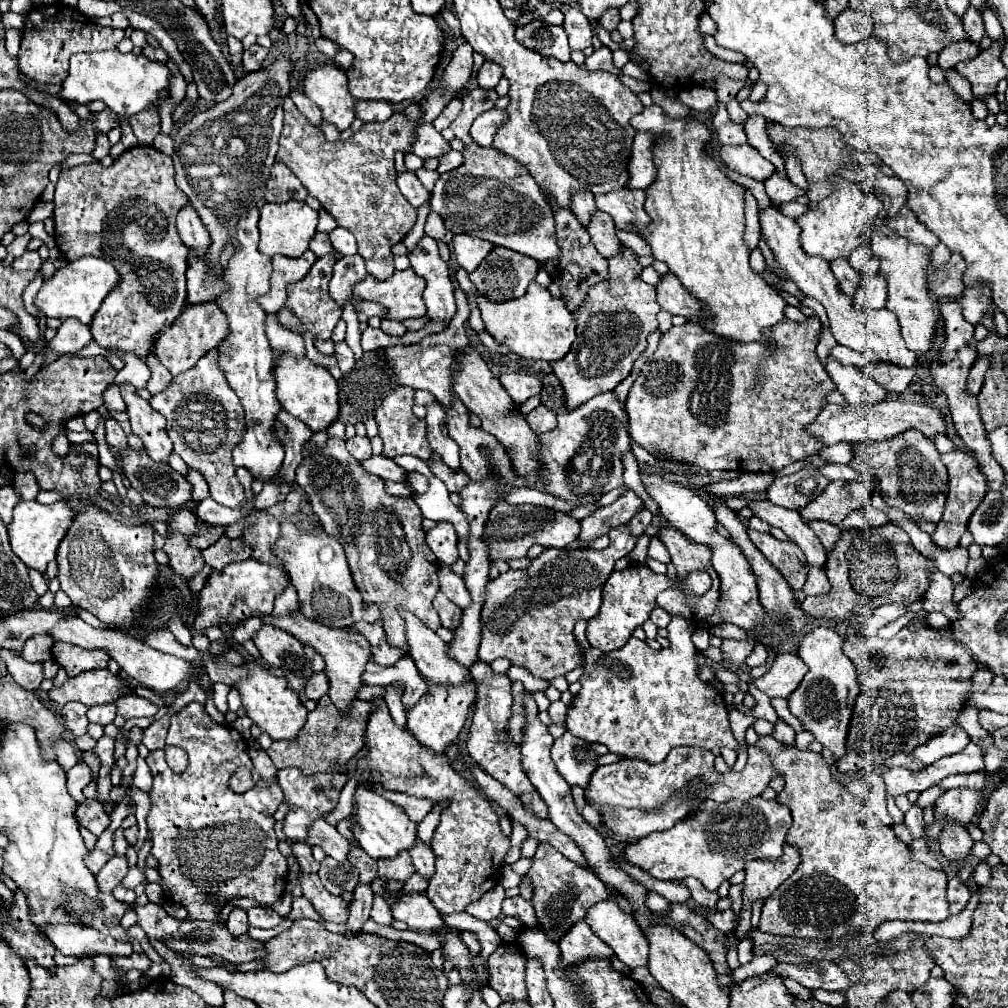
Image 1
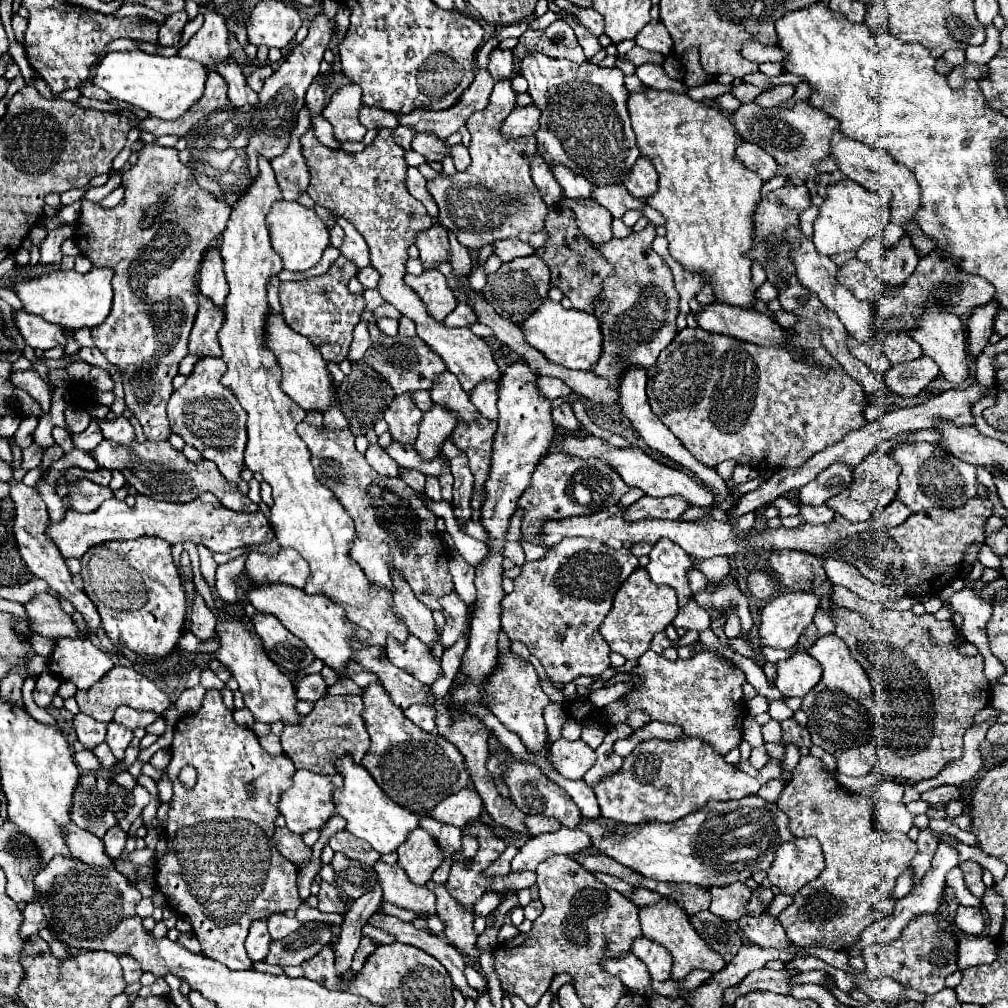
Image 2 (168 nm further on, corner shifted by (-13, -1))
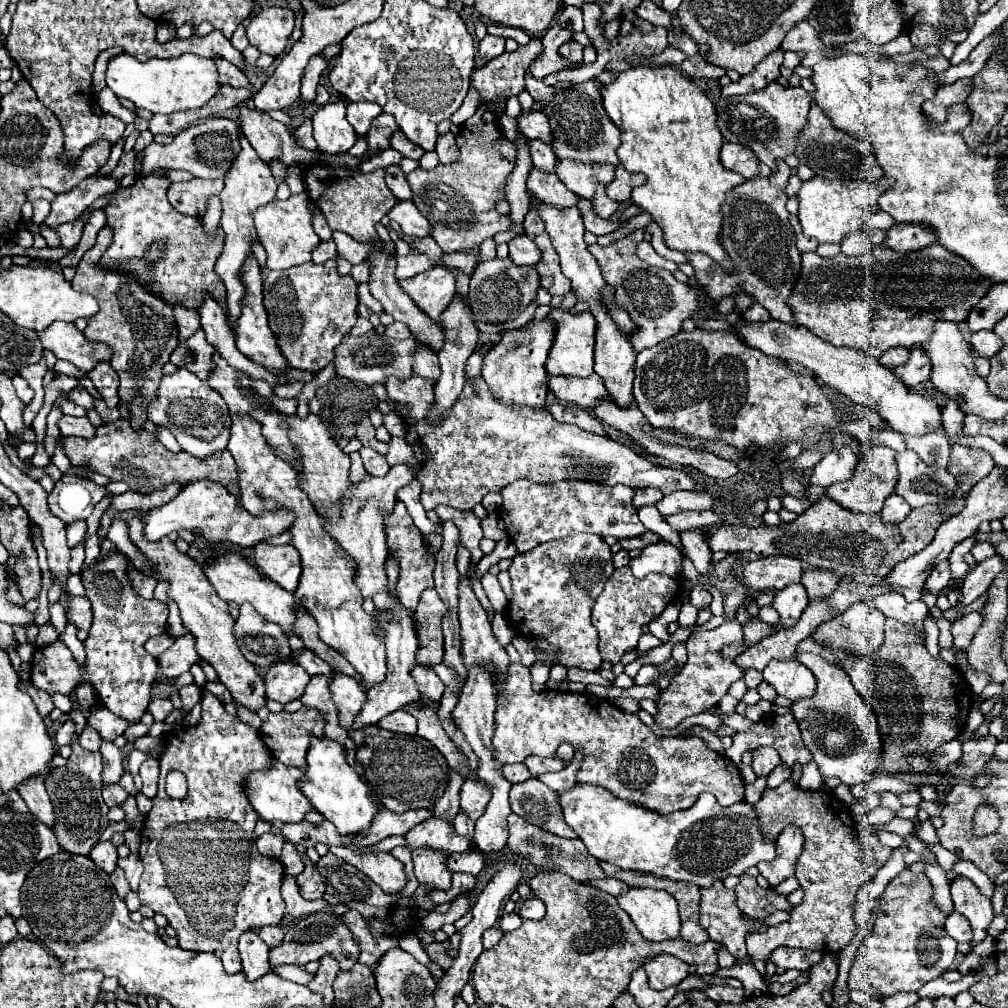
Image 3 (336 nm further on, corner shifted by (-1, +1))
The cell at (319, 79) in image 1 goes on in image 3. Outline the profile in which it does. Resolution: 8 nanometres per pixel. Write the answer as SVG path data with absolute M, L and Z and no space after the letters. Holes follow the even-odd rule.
M330 102L318 108L312 116L314 120L314 138L318 142L318 150L324 154L344 154L348 152L354 142L356 134L350 122L346 120L346 102Z

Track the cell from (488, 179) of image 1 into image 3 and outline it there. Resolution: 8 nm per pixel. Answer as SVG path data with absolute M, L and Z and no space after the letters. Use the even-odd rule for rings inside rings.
M482 102L476 114L460 126L456 138L460 156L454 164L438 164L434 170L412 170L406 180L412 188L412 202L430 222L430 236L444 252L474 250L486 238L512 226L508 216L496 212L496 202L504 198L504 184L516 162L516 146L502 134L494 102Z

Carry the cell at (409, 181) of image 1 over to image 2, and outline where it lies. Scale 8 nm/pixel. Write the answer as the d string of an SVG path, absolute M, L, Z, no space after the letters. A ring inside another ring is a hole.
M408 168L406 188L408 188L408 192L410 192L416 200L420 200L420 202L426 206L426 210L428 210L428 214L430 214L432 218L438 216L438 206L434 204L434 198L430 196L430 192L428 192L428 188L426 188L426 178L418 172L418 168Z

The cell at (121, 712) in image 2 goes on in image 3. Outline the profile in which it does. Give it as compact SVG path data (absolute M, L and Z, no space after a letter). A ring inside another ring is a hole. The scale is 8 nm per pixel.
M108 708L94 710L94 714L90 714L90 718L88 718L88 724L108 742L112 742L120 734L124 734L124 730L128 728L128 722L118 718L116 714L112 714Z

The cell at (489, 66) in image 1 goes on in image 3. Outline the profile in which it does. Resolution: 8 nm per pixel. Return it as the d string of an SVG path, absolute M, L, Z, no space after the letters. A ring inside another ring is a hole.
M486 34L484 40L480 40L480 44L478 44L478 52L484 60L494 60L496 56L500 56L504 52L504 44L506 44L506 38Z

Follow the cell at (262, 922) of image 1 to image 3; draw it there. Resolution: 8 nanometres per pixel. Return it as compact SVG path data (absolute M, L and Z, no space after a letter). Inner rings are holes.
M278 926L262 928L258 934L260 934L260 938L262 938L268 946L278 946L278 942L284 938L284 932L282 932Z

